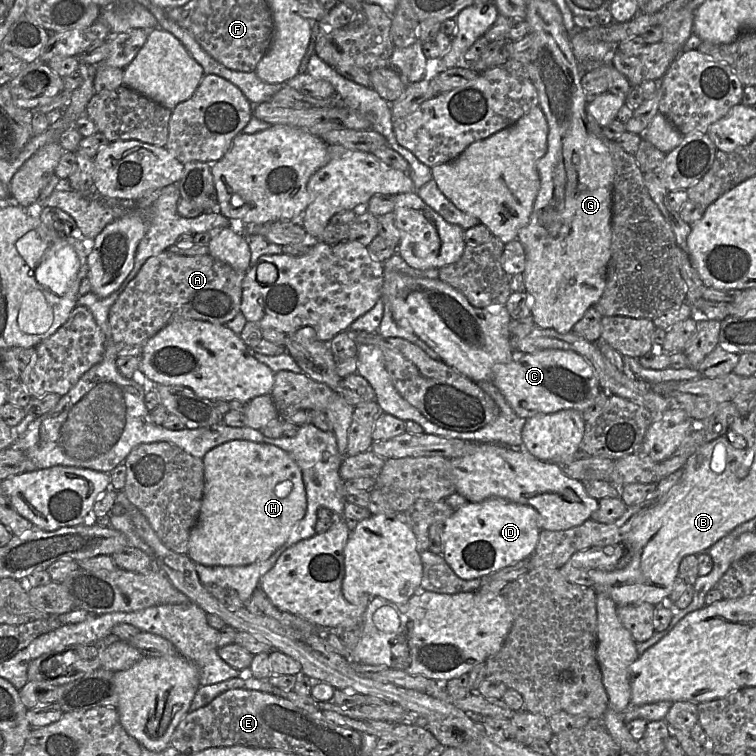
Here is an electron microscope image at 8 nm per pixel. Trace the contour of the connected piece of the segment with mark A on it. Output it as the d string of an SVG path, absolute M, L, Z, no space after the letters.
M165 250L146 260L109 310L118 355L140 356L144 344L175 320L192 319L226 325L239 312L245 272L210 254L185 256Z

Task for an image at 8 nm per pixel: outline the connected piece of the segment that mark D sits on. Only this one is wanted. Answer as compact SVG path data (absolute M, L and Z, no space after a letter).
M501 498L467 502L443 523L442 557L463 580L489 579L495 572L530 558L536 549L540 532L539 516L532 506Z

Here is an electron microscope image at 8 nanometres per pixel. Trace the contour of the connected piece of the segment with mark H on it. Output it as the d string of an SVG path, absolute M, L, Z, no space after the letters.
M232 440L202 458L204 490L199 516L188 541L188 557L205 566L245 566L267 560L304 517L307 501L302 472L281 448Z

